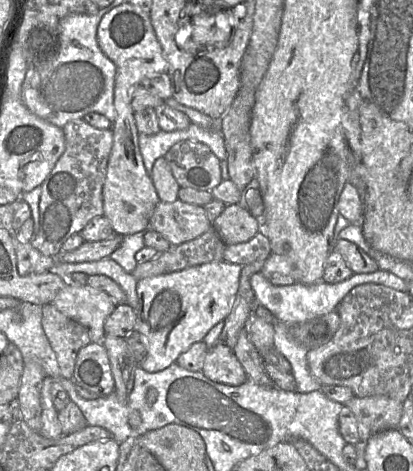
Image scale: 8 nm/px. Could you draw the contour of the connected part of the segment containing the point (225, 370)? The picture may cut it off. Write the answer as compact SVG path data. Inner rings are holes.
M222 344L208 348L201 372L208 379L229 386L239 386L248 380L233 349Z

